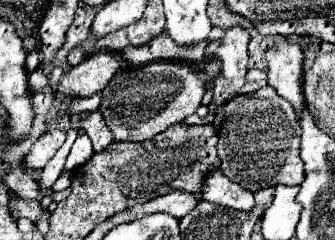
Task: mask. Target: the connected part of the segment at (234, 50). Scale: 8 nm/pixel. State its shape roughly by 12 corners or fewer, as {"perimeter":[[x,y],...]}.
{"perimeter":[[243,26],[211,40],[205,58],[221,60],[211,110],[245,84],[249,32]]}

